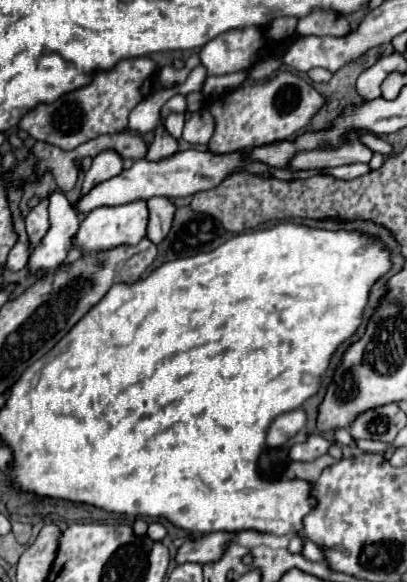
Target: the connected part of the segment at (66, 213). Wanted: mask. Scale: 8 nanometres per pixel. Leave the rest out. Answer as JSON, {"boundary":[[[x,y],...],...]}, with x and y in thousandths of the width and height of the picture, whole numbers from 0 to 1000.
{"boundary":[[[130,332],[120,338],[120,376],[125,376],[125,390],[115,404],[71,438],[66,455],[71,455],[71,469],[81,473],[96,466],[120,466],[145,459],[179,421],[179,404],[194,393],[194,376],[184,359],[150,332]]]}

